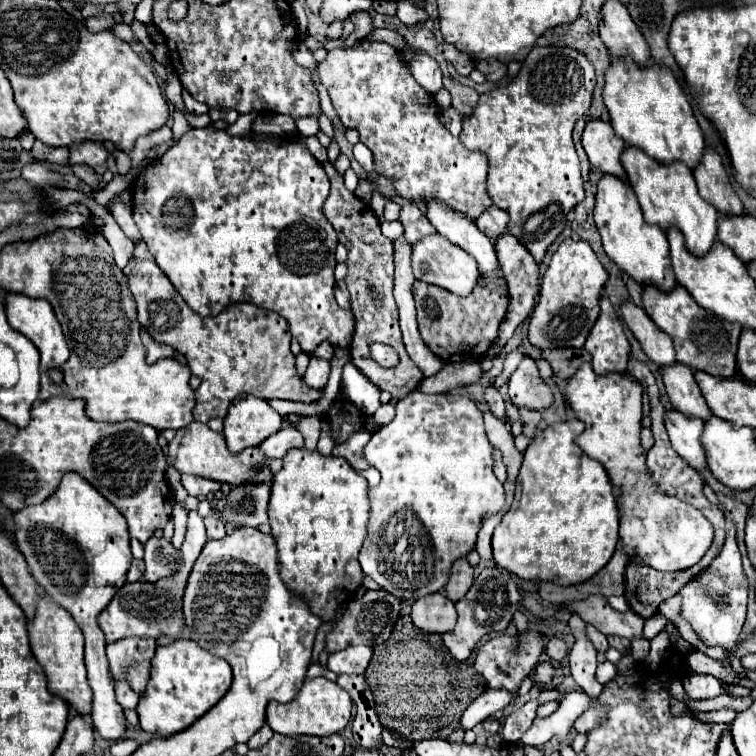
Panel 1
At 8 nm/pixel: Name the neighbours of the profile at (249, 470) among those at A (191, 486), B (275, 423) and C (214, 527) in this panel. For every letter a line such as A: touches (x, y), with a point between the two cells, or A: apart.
A: touches (202, 477)
B: touches (234, 452)
C: apart

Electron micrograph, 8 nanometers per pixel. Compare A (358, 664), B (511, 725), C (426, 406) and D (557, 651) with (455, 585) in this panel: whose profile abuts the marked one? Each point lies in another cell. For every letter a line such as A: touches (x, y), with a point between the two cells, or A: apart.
A: apart
B: apart
C: touches (450, 571)
D: apart

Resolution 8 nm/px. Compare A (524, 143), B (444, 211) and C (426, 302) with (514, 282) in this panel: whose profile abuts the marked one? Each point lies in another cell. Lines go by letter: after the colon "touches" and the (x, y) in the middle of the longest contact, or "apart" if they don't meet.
A: touches (524, 247)
B: touches (496, 254)
C: touches (502, 320)

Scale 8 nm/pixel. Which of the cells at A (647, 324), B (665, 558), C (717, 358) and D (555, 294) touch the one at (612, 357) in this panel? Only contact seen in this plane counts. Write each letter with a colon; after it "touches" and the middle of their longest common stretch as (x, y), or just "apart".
A: touches (622, 322)
B: touches (604, 374)
C: apart
D: touches (594, 322)

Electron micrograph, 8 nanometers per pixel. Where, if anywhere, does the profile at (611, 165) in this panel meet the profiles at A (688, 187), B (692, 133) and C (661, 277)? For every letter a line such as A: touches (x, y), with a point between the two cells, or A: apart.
A: touches (622, 164)
B: touches (616, 133)
C: touches (615, 175)

